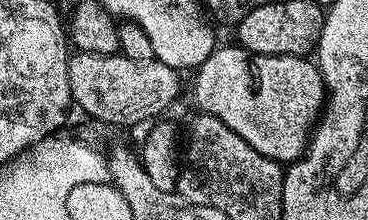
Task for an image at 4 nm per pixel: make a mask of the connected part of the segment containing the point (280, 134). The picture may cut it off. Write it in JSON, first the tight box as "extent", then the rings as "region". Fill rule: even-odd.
{"extent":[193,44,327,162],"region":[[[240,44],[232,45],[218,45],[213,55],[196,67],[197,80],[193,84],[196,109],[223,120],[255,152],[273,162],[296,162],[305,153],[311,131],[327,101],[321,71],[305,56],[252,54]]]}

